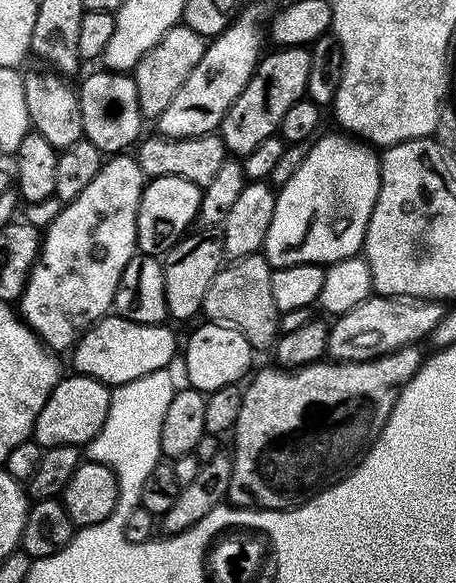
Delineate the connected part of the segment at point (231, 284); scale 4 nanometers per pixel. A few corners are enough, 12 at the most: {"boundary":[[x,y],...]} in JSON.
{"boundary":[[263,252],[214,275],[202,310],[260,351],[281,311]]}

